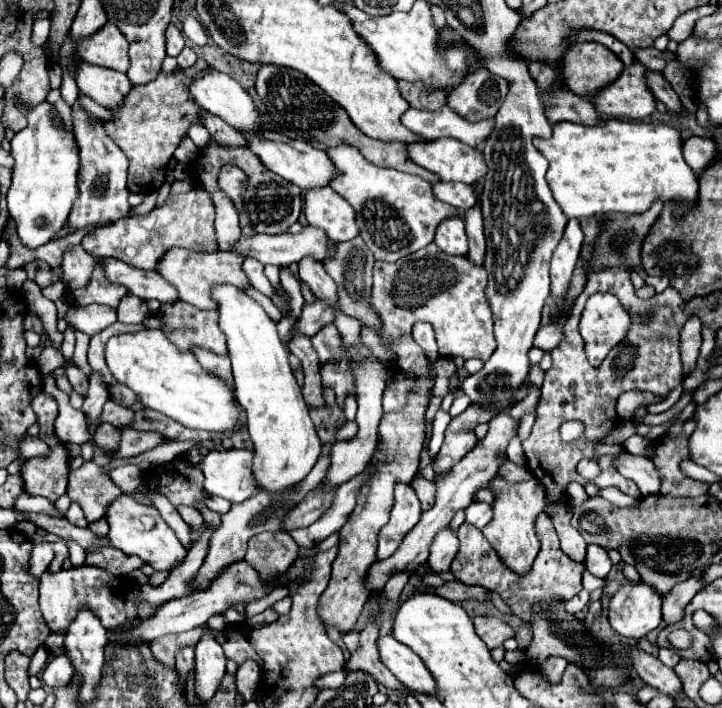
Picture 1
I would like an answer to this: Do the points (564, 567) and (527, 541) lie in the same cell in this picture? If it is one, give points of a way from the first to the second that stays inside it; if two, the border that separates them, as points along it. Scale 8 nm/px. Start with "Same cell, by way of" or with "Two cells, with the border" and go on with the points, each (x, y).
Two cells, with the border (525, 573), (529, 572), (535, 557), (540, 553), (541, 542), (535, 527), (537, 517), (539, 516)

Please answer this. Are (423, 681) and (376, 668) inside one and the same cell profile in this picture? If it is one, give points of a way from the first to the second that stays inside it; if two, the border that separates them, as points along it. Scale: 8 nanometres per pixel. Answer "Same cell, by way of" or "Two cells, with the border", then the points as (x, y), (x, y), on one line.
Two cells, with the border (379, 636), (377, 647), (380, 658), (388, 667), (388, 670), (404, 685), (404, 691)

